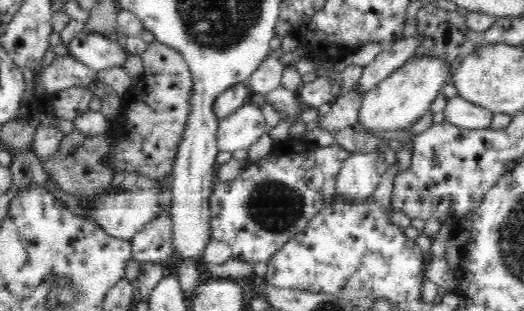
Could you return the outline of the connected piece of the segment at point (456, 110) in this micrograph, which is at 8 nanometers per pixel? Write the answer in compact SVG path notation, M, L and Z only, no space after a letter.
M459 95L447 98L443 113L446 123L464 130L486 129L493 116L490 111Z

